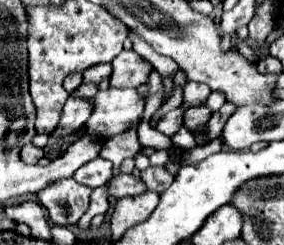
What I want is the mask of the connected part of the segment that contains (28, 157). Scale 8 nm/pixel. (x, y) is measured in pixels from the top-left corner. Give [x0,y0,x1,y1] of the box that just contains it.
[21,143,43,165]

